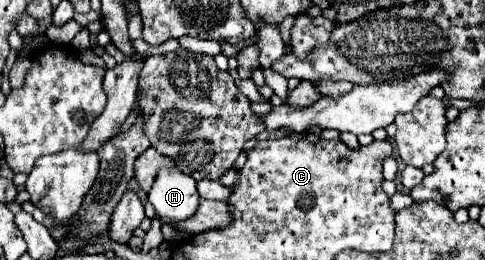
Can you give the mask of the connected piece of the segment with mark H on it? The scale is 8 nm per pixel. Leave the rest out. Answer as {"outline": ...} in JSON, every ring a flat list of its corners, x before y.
{"outline":[[174,167,160,171,148,193,148,201,154,205,156,215,162,221,178,223,196,213,200,195,196,191,196,181]]}

